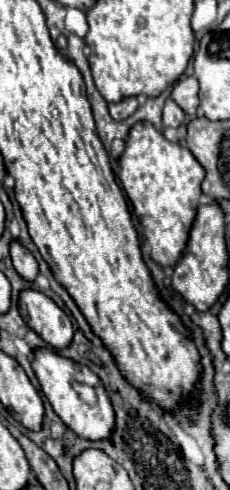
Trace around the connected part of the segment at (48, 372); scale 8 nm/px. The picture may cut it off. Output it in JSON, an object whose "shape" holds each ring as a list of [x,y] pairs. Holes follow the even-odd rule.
{"shape":[[[35,349],[33,369],[35,369],[35,375],[39,379],[43,395],[47,397],[53,411],[61,417],[61,421],[71,431],[75,431],[81,439],[89,439],[89,441],[109,439],[109,435],[113,433],[115,411],[113,411],[113,405],[111,405],[111,401],[107,397],[107,391],[105,391],[101,379],[97,379],[97,375],[91,369],[87,369],[87,367],[83,367],[83,365],[71,361],[71,359],[65,359],[59,353],[53,353],[49,349]],[[75,383],[87,383],[87,385],[91,385],[95,389],[95,393],[97,393],[97,405],[95,407],[89,407],[79,399],[77,391],[73,389]]]}

